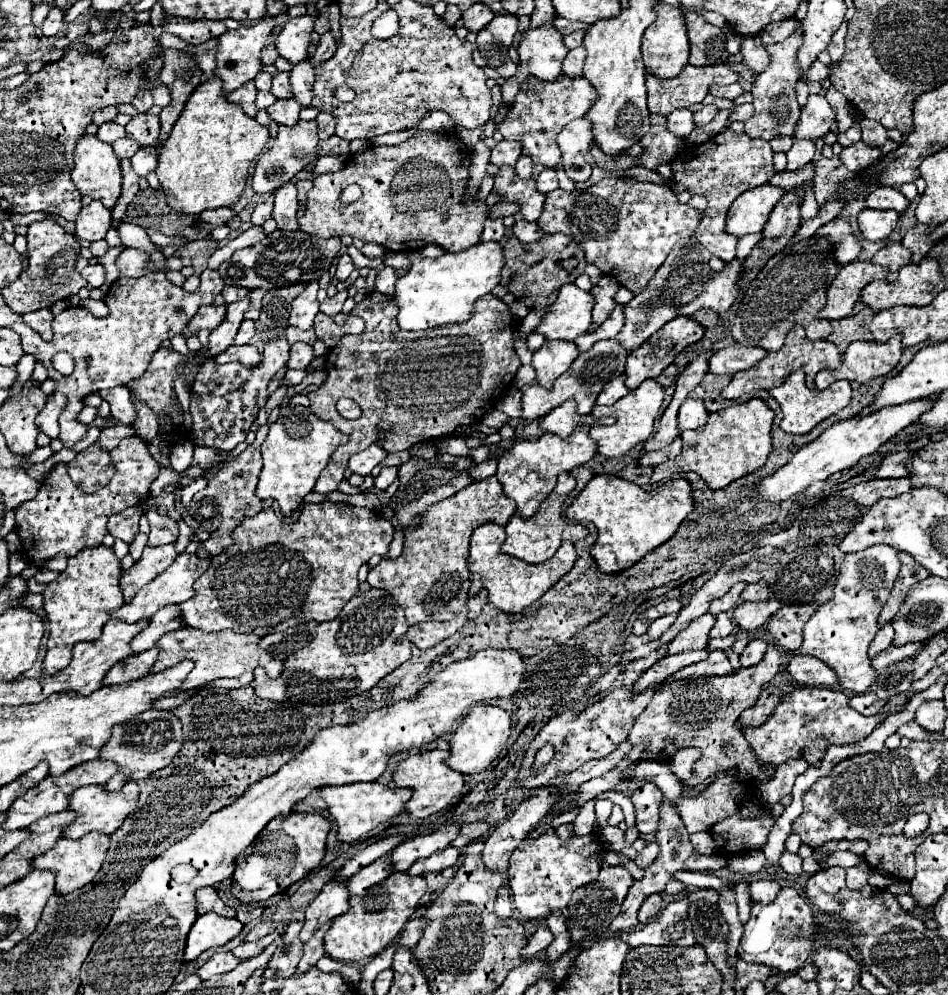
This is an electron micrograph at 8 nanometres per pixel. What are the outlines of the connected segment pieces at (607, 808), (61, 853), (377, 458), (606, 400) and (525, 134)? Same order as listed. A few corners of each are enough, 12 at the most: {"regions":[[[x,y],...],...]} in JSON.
{"regions":[[[596,799],[598,829],[606,825],[612,811],[612,801]],[[92,831],[62,837],[34,857],[52,869],[56,893],[70,893],[94,879],[110,835]],[[382,445],[368,449],[350,457],[350,471],[370,475],[386,457]],[[616,377],[596,399],[596,405],[614,405],[628,387],[624,377]],[[584,77],[526,79],[498,125],[534,163],[560,161],[558,133],[598,99]]]}

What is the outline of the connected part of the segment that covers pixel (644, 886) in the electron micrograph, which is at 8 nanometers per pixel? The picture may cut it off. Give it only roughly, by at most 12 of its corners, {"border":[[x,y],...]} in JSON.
{"border":[[662,803],[658,859],[630,887],[610,931],[638,927],[646,897],[678,871],[718,871],[722,855],[694,851],[670,803]]}

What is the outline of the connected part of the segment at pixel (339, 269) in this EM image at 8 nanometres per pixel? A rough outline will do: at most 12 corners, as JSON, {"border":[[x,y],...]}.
{"border":[[348,253],[338,257],[334,277],[346,281],[354,269]]}

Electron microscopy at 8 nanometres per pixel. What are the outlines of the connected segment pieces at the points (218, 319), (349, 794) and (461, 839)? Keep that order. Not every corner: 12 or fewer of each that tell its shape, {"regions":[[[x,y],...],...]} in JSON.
{"regions":[[[200,307],[188,321],[188,331],[216,329],[226,307]],[[324,787],[338,839],[356,843],[400,815],[410,789]],[[488,823],[462,825],[460,835],[452,841],[464,849],[470,841],[488,833]]]}

